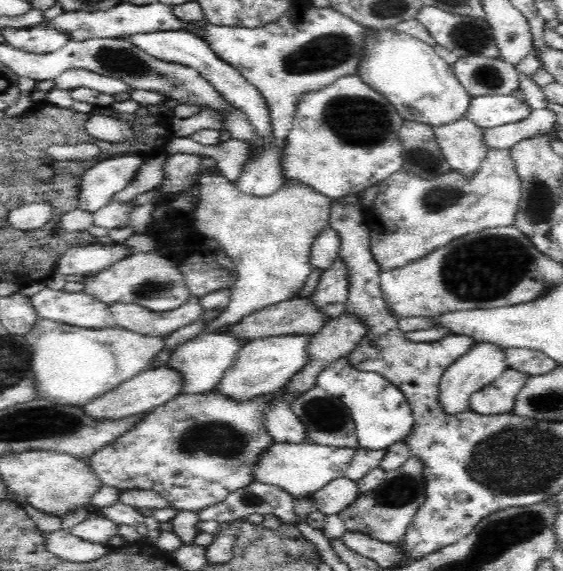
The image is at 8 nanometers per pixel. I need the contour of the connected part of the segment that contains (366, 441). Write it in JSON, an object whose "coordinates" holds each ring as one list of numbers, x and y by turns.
{"coordinates":[[341,358,325,369,319,377,319,386,343,402,353,418,361,449,386,451,411,435,414,419,411,408,399,389,382,375,371,371,359,371]]}

